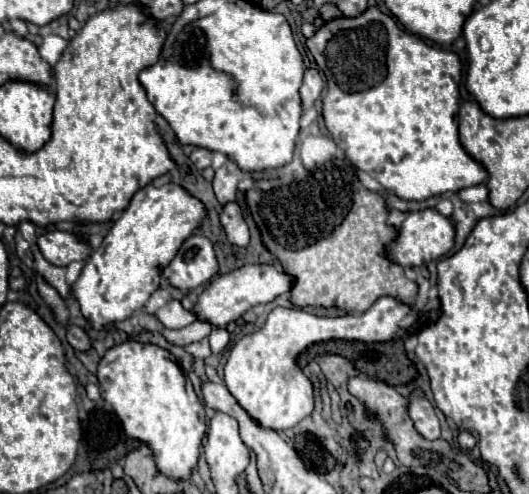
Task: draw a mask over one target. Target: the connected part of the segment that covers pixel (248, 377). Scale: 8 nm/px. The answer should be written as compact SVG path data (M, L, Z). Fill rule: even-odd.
M381 297L363 315L345 317L317 317L303 309L277 307L269 313L265 327L237 341L225 363L223 381L235 401L265 429L285 431L295 427L301 419L313 411L313 385L297 367L295 357L309 345L329 339L353 339L353 341L389 341L397 337L399 321L409 313L409 305L393 297Z

